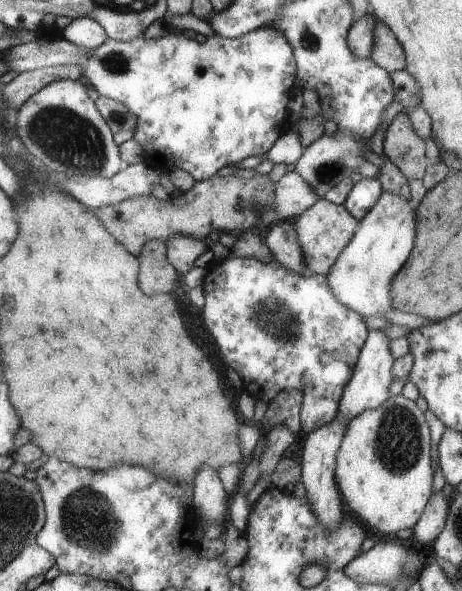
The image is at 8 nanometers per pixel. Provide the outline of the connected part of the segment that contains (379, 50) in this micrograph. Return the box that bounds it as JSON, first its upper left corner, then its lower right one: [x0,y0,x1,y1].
[370,18,406,73]

